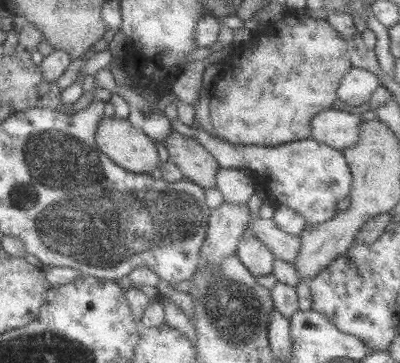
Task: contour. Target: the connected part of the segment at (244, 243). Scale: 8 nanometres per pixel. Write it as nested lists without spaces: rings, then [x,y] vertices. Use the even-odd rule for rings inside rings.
[[[248,227],[238,244],[237,256],[244,267],[256,277],[273,272],[275,255],[260,241]]]

